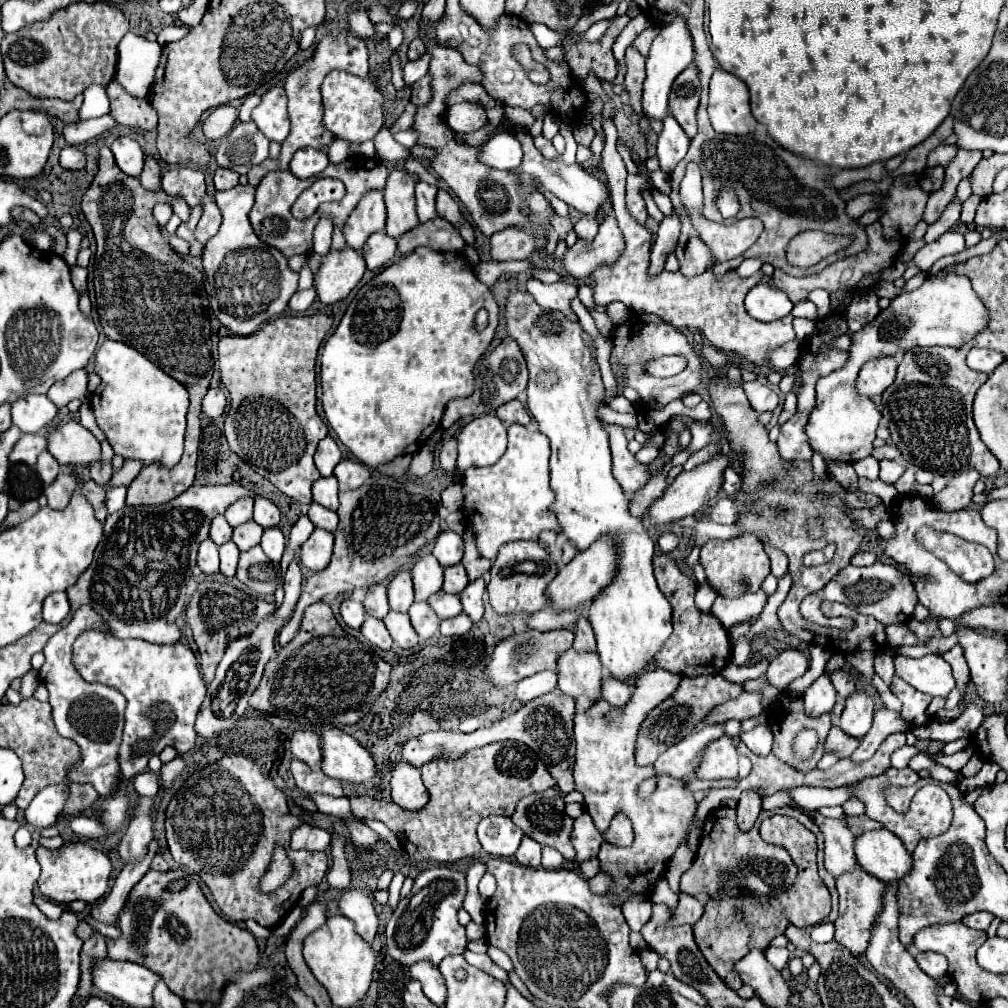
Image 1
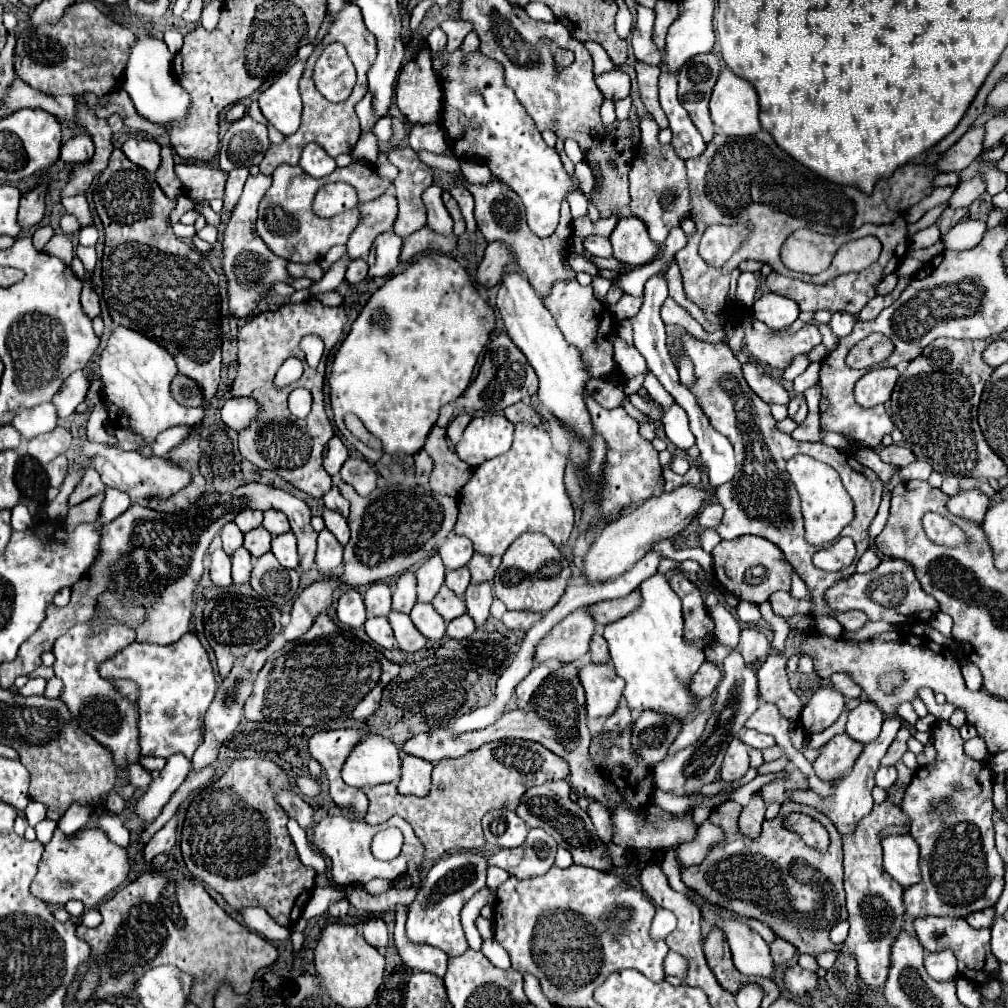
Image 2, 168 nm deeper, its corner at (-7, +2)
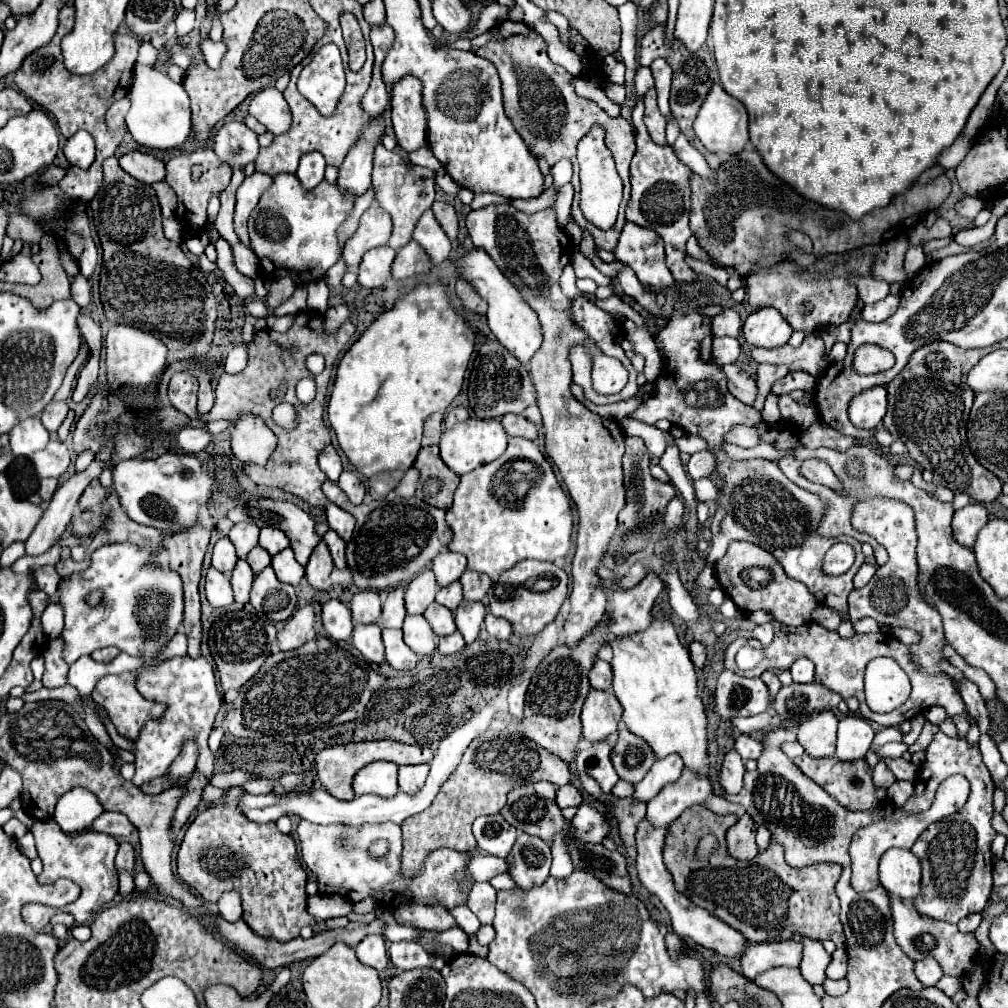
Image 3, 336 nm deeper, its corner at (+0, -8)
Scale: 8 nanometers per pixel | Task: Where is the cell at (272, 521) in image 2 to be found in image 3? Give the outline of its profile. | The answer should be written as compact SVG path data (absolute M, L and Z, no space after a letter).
M265 526L265 528L261 528L259 544L261 544L269 554L277 554L277 552L281 552L281 550L285 550L285 548L289 546L289 540L287 540L287 536L285 536L279 528Z

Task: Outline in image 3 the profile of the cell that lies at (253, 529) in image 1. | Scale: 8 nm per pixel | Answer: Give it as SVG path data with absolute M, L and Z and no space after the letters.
M255 546L255 548L247 554L245 560L249 562L249 566L251 566L251 570L253 570L255 574L259 574L265 566L271 564L271 556L269 556L261 546Z

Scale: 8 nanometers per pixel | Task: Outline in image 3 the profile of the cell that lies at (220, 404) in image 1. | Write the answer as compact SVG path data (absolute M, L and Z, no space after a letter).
M239 414L231 422L231 448L241 462L265 464L277 446L271 428L251 414Z

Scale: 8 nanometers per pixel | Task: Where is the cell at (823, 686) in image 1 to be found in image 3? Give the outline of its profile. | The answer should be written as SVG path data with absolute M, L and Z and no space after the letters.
M817 712L811 720L803 720L797 728L797 740L805 748L805 752L813 758L827 758L835 754L837 740L837 716L827 712Z

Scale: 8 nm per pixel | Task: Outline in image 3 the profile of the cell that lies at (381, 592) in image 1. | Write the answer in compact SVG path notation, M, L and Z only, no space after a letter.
M361 590L353 596L349 602L349 608L353 612L355 624L373 624L381 616L381 602L379 592L375 590Z

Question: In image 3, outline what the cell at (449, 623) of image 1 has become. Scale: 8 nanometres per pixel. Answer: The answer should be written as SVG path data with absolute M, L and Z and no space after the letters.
M453 632L451 636L441 636L439 638L439 648L437 650L441 654L455 654L455 652L463 650L463 646L465 646L465 640L463 640L461 632Z

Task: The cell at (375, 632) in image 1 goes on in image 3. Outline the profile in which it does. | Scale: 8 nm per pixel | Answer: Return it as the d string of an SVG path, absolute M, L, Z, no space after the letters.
M377 624L355 626L353 646L365 656L367 662L381 662L385 658L383 656L383 642L381 642L381 628Z

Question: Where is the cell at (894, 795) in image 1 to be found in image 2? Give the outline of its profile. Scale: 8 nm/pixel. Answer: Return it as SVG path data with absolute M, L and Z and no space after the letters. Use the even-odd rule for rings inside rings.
M938 720L932 728L932 746L936 748L936 760L928 766L918 768L914 780L906 788L902 800L902 812L910 818L910 834L920 846L920 870L922 882L904 890L906 904L906 920L914 920L920 916L954 916L966 918L970 912L982 910L986 906L994 906L1004 890L1004 860L1000 858L994 846L994 804L992 804L992 770L988 762L972 760L964 752L964 740L960 738L958 728L948 724L946 720ZM954 784L960 784L960 790L954 790ZM940 798L948 798L952 804L952 812L940 816L934 812L934 804Z

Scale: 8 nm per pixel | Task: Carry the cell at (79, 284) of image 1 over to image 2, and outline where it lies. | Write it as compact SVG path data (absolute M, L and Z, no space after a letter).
M84 282L84 290L82 290L82 310L92 320L100 316L100 300L88 282Z

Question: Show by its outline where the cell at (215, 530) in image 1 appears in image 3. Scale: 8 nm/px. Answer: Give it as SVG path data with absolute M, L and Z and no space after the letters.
M221 538L213 548L213 566L219 568L219 572L223 574L231 574L231 570L235 568L235 562L237 562L235 546L231 544L229 538Z

